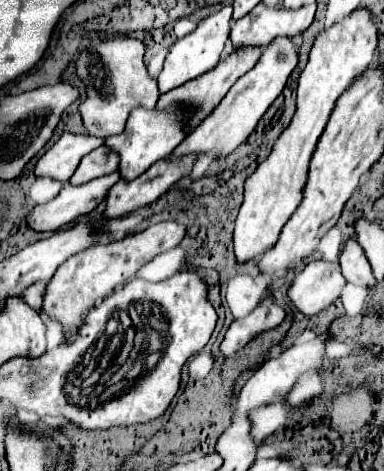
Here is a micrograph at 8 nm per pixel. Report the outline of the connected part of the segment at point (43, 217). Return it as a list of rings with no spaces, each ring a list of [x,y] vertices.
[[[116,173],[108,177],[100,177],[96,181],[88,181],[84,185],[70,185],[66,183],[62,191],[48,203],[36,205],[26,219],[28,227],[32,231],[40,233],[54,233],[56,229],[62,229],[80,217],[88,215],[92,209],[96,209],[104,201],[104,193],[118,181]]]

